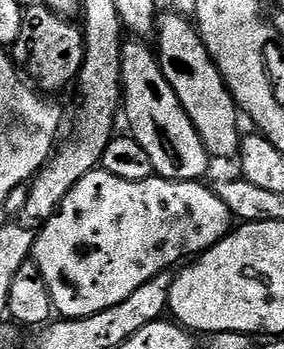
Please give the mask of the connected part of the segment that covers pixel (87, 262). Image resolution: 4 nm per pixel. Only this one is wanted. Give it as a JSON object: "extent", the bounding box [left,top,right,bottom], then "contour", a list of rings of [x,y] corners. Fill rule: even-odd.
{"extent":[33,169,233,319],"contour":[[[102,169],[90,171],[88,175],[81,177],[81,181],[77,181],[77,185],[73,185],[73,189],[67,194],[65,201],[61,201],[61,205],[55,210],[55,215],[35,236],[33,262],[38,267],[39,274],[47,282],[47,288],[51,294],[52,308],[65,319],[80,319],[81,317],[89,317],[93,313],[101,313],[113,305],[121,305],[121,301],[125,301],[125,297],[137,293],[137,289],[141,289],[141,285],[145,285],[153,277],[170,272],[172,270],[170,267],[174,263],[180,262],[179,264],[182,264],[188,257],[198,256],[200,253],[208,251],[210,247],[217,246],[224,237],[231,234],[233,216],[229,205],[225,205],[223,198],[210,186],[206,187],[205,184],[206,182],[203,181],[186,183],[176,179],[161,179],[158,177],[142,179],[141,181],[125,181],[121,177]]]}

